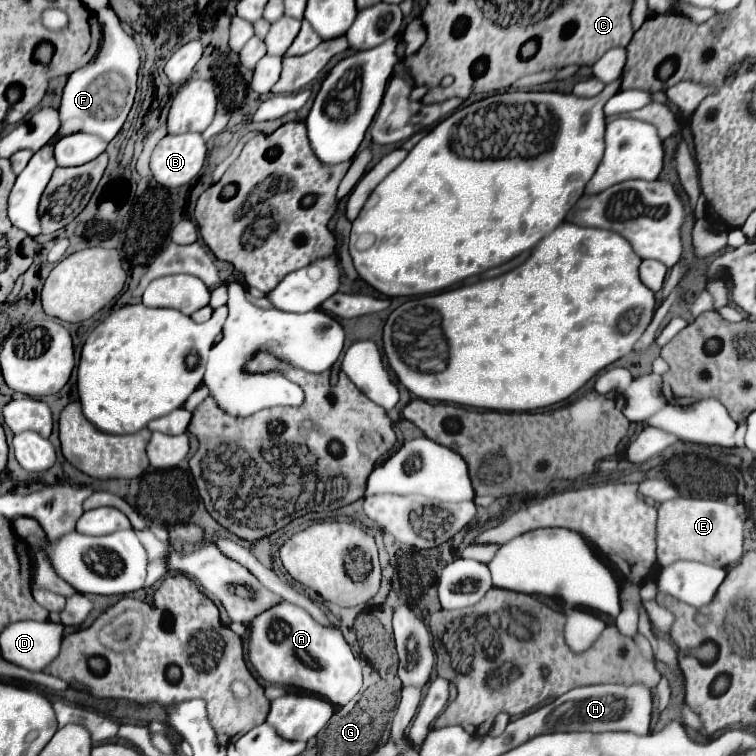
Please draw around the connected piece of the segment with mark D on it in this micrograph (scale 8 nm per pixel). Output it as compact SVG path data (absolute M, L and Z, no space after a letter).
M17 621L1 633L1 657L29 671L43 671L61 649L65 625L53 621Z

